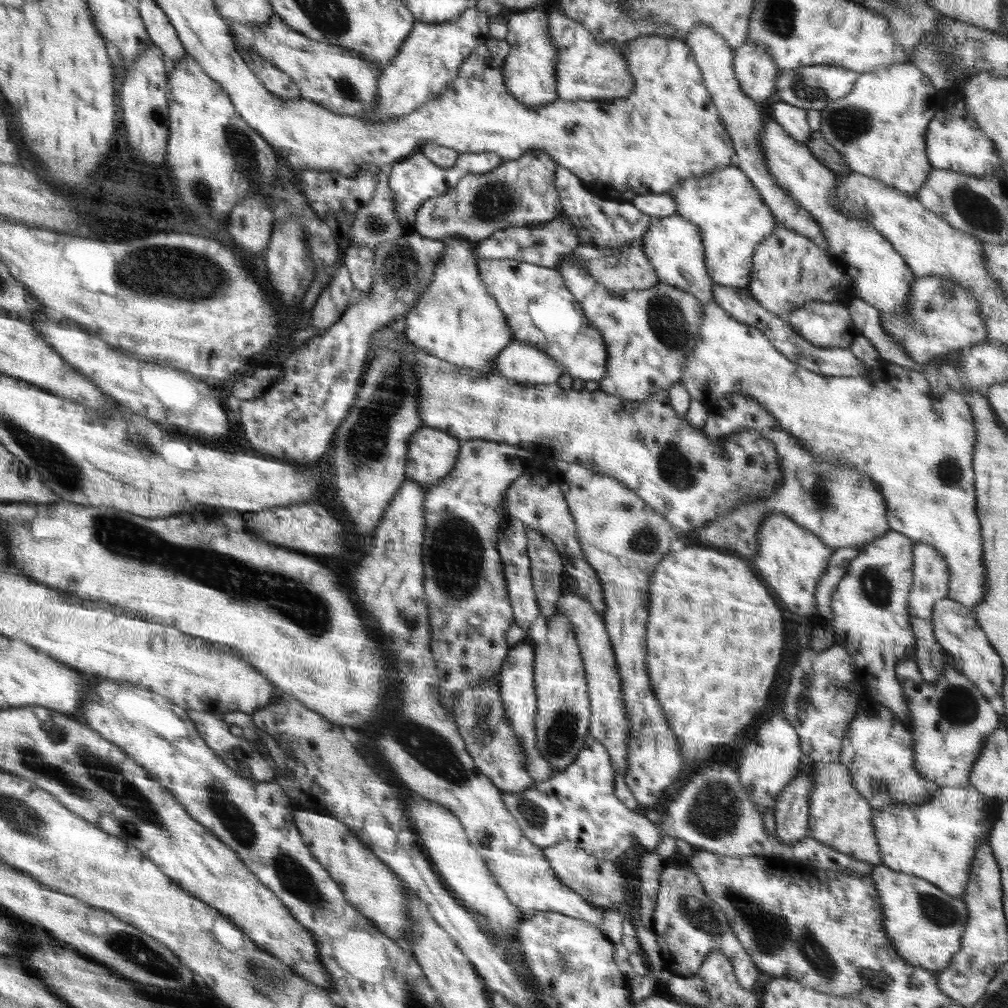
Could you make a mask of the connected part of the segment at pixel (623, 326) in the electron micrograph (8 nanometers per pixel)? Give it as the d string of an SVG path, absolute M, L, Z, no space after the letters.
M578 261L564 263L559 273L565 280L566 288L587 315L588 322L601 332L607 346L607 369L599 380L599 390L615 394L627 402L643 402L652 390L667 389L679 382L685 360L699 341L702 302L687 290L665 282L658 282L646 290L625 290L612 294Z

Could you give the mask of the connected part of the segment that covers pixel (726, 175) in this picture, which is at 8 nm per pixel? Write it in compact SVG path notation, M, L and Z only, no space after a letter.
M738 167L713 170L710 174L689 178L667 190L674 197L678 216L699 226L706 252L706 268L716 284L746 290L754 249L775 229L777 220L760 191Z

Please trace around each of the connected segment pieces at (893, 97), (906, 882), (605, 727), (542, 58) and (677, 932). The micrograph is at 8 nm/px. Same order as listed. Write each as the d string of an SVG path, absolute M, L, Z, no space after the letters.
M914 62L900 64L892 63L885 67L876 67L874 71L859 73L852 90L846 96L843 96L838 100L833 100L820 111L821 120L819 131L826 139L826 142L828 142L830 146L833 146L844 157L844 160L849 164L852 171L879 180L885 185L914 196L917 190L920 190L920 187L926 182L929 172L933 169L933 166L928 160L928 155L926 154L926 133L928 124L932 121L932 118L934 118L934 115L939 108L944 105L945 103L938 89L930 82L928 76L924 74L924 71L920 70Z
M878 865L869 874L875 884L883 906L883 926L896 947L900 959L912 966L938 972L952 964L954 954L962 946L968 909L962 896L950 896L935 884L925 881L915 874L892 870L886 865Z
M568 591L560 594L560 598L557 601L557 610L563 611L563 615L571 622L585 668L591 708L588 734L606 747L614 770L625 777L627 773L627 742L628 736L630 736L630 725L624 710L623 682L616 666L615 654L603 623L603 617L584 598L580 598L578 594L572 594L572 592Z
M550 9L511 11L504 39L510 46L510 54L503 64L504 86L508 92L528 107L542 107L558 99L556 88L556 52L552 38L547 35Z
M665 862L659 880L656 907L652 914L653 933L661 949L664 968L673 976L694 978L700 966L712 952L721 952L732 964L734 976L747 991L759 989L758 974L753 958L744 950L730 928L724 911L705 892L699 878L689 869L686 862Z

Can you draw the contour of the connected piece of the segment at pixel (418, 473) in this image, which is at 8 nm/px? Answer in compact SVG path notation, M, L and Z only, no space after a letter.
M422 425L408 443L405 478L426 488L437 485L454 470L460 442L439 428Z

